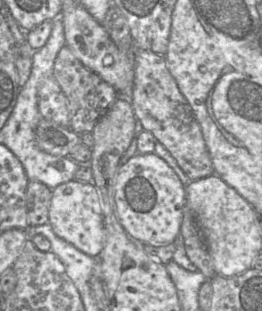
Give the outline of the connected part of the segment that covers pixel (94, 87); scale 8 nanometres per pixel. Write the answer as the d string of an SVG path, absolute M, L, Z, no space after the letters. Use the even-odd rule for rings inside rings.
M67 45L61 48L56 57L53 77L69 103L69 128L80 135L92 132L99 119L120 95L112 85L104 81L97 73L85 67Z

